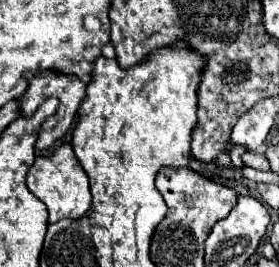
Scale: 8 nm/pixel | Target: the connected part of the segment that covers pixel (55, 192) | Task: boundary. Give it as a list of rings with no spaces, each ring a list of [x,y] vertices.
[[[70,145],[58,147],[52,155],[38,155],[26,173],[26,187],[48,207],[48,223],[56,223],[64,217],[80,219],[90,209],[88,177]]]

